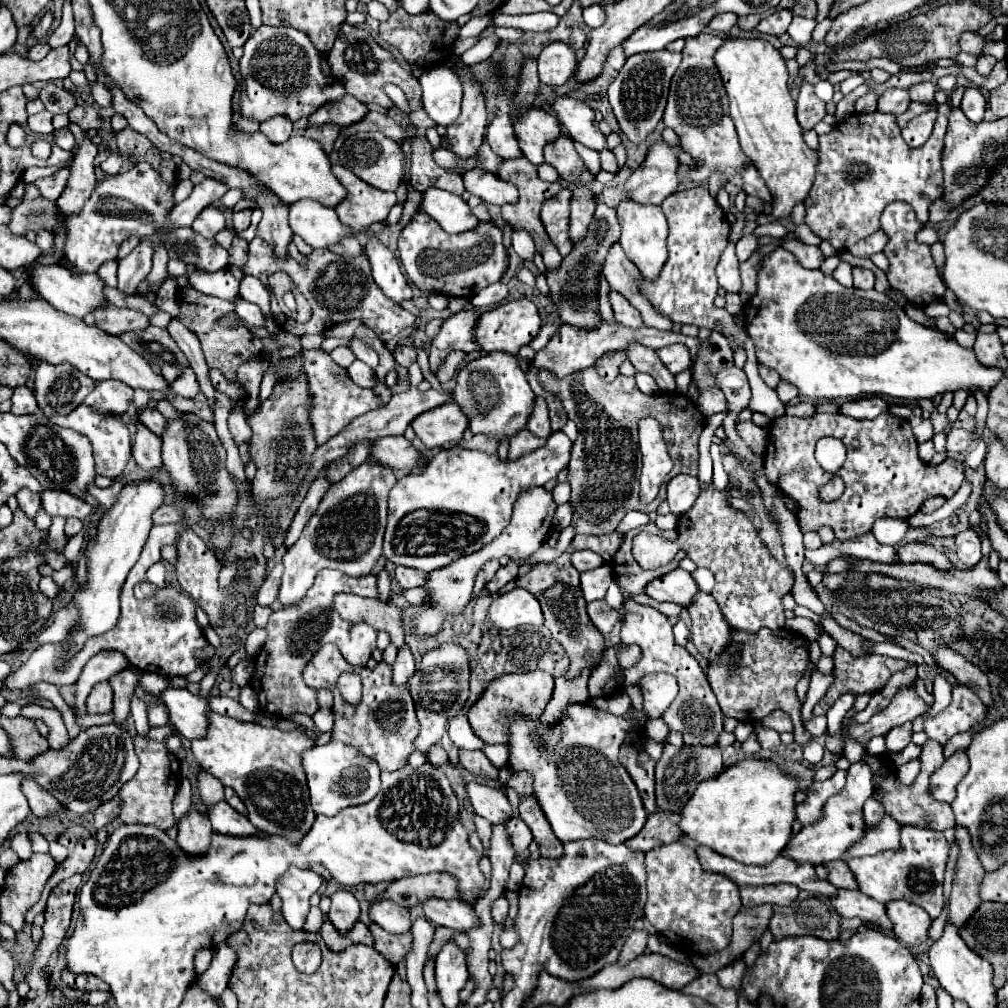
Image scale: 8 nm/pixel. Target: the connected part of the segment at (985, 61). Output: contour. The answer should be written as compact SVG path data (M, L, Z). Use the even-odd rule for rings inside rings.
M980 55L978 57L978 63L976 63L976 69L982 73L982 75L988 75L992 71L992 67L996 65L996 59L992 55Z

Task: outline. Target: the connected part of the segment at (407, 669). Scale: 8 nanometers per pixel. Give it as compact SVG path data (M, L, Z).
M402 645L398 649L398 657L396 657L392 667L394 667L394 685L396 687L408 687L408 679L416 671L414 657L412 657L412 651L408 645Z

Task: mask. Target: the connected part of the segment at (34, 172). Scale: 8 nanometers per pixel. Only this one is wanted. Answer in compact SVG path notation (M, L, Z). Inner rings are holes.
M70 157L70 161L64 163L64 165L30 167L22 174L22 181L24 181L24 183L34 183L37 179L52 175L56 171L62 169L62 167L70 167L70 163L72 163L72 157Z

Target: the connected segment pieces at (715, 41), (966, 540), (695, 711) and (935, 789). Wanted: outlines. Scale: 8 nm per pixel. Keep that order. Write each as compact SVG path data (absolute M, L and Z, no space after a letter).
M700 33L686 39L686 47L682 51L684 59L672 77L668 105L662 119L664 125L674 129L674 133L680 137L682 149L696 161L696 167L690 175L694 185L706 181L714 171L722 173L724 181L728 183L730 177L740 175L742 169L752 163L740 149L738 135L728 113L726 89L714 63L714 53L724 41L726 37L714 33Z
M968 529L956 537L956 553L958 553L958 559L970 567L982 559L980 539L972 529Z
M624 599L624 607L626 607L626 615L624 615L624 625L622 625L620 639L622 639L624 645L638 643L640 649L642 649L640 661L624 671L624 683L626 683L624 691L630 695L632 707L636 711L644 711L642 709L642 693L640 693L638 681L646 673L654 673L654 671L672 673L678 679L680 693L674 699L672 707L662 715L664 723L668 725L670 731L682 733L686 745L710 745L710 747L718 745L718 737L724 731L724 715L720 711L716 695L712 693L712 689L708 685L708 679L706 679L702 667L698 665L698 661L686 651L686 647L682 647L682 645L678 645L674 641L672 625L670 625L666 615L662 615L660 611L656 611L652 607L638 605L632 599Z
M966 749L956 751L950 759L944 761L944 765L938 771L934 771L934 775L930 779L930 793L938 801L952 803L956 785L962 781L968 767L970 767L970 761L968 761L968 755L966 755Z

